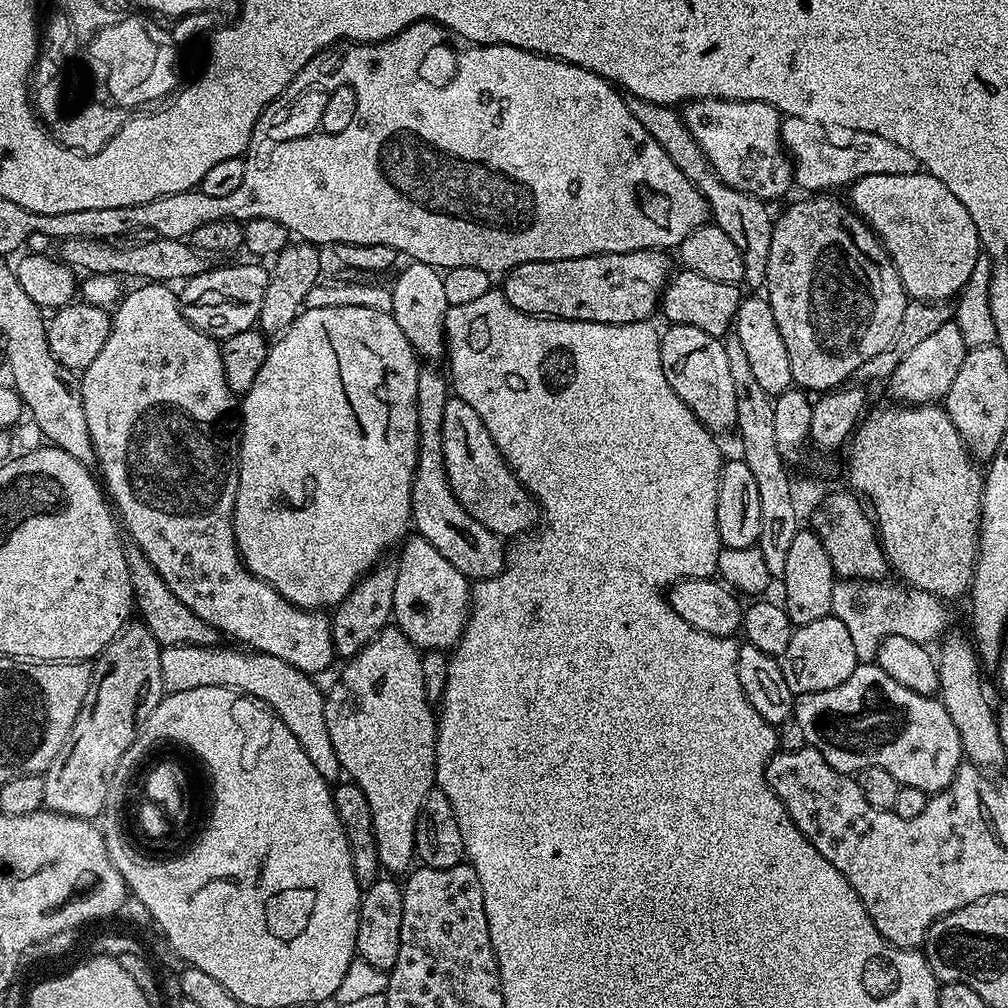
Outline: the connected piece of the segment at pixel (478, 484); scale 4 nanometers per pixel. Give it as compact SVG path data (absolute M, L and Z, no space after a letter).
M455 394L449 395L446 414L442 414L442 454L453 494L466 514L482 522L486 530L501 538L519 538L537 523L536 501L518 482L494 438L490 438L490 430L486 430L482 418Z

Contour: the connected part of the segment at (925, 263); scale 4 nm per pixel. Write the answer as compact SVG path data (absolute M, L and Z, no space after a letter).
M923 170L910 174L870 174L851 185L849 192L853 211L879 236L912 300L944 302L961 292L982 254L982 245L974 218L970 218L966 206L962 206L938 178Z

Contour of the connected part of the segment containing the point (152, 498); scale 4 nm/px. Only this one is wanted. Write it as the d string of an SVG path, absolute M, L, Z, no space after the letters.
M144 282L139 286L141 288L134 289L129 296L127 293L115 305L110 338L106 338L106 346L102 346L98 358L94 358L94 362L90 362L90 366L83 369L78 380L82 402L86 410L86 426L90 430L90 438L96 451L96 464L98 469L100 468L99 475L102 477L103 487L106 489L123 527L124 524L128 527L128 532L132 535L129 536L131 543L136 544L144 551L146 558L150 558L154 570L158 570L158 574L166 582L166 586L170 586L172 593L182 602L186 602L186 606L190 606L190 610L194 610L194 614L198 614L198 618L202 618L210 626L214 626L217 632L225 637L233 636L236 639L233 641L239 642L249 649L265 652L274 658L282 658L282 662L290 662L290 666L309 674L324 672L331 666L332 660L334 661L331 619L323 611L298 608L291 604L274 586L270 586L265 580L255 576L240 560L236 549L234 530L232 529L232 507L238 486L238 470L236 469L238 460L234 455L233 433L232 436L228 433L228 424L224 421L224 415L232 408L234 394L228 389L226 374L222 370L222 354L219 343L213 337L198 331L184 317L177 293L171 292L168 289L171 287L167 283Z

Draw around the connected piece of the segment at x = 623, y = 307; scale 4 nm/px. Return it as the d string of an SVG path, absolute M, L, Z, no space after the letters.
M638 250L637 252L623 252L622 254L598 254L597 256L587 256L586 258L570 258L569 260L543 260L542 262L526 262L522 266L512 269L503 277L504 285L502 291L504 299L509 300L511 304L520 312L525 312L531 316L543 316L545 318L555 318L558 320L585 320L586 322L602 322L603 324L633 324L634 322L645 322L652 311L657 311L664 295L664 289L667 288L670 277L673 275L672 260L667 251Z

